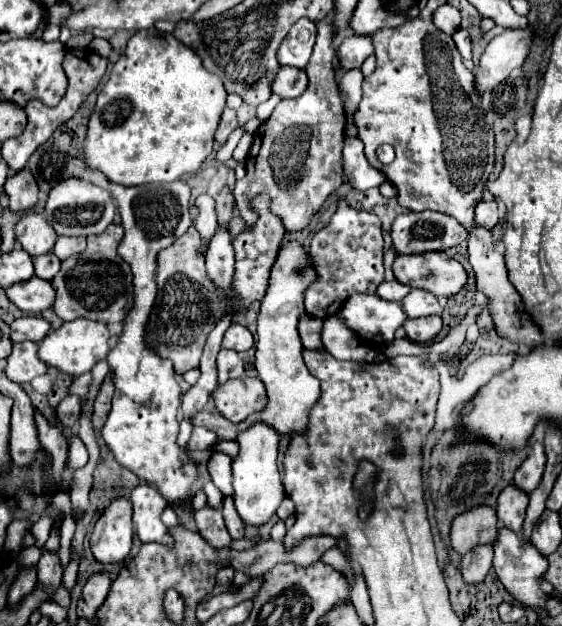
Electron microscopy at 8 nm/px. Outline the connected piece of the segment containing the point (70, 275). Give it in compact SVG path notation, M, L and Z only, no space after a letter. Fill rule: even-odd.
M110 224L102 234L88 236L88 246L82 254L70 256L62 262L60 272L52 280L52 286L56 290L54 312L62 320L90 318L106 322L112 328L124 322L134 300L134 286L130 264L124 262L116 252L122 236L124 228L120 224Z

